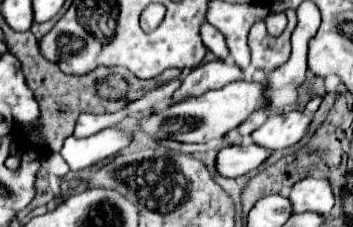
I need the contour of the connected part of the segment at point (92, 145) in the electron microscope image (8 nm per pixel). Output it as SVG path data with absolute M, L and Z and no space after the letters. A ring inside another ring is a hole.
M106 128L88 138L82 138L82 140L68 136L64 140L64 148L60 150L60 156L66 160L70 170L78 172L78 170L94 166L106 158L112 158L128 144L130 144L130 136L126 132Z

